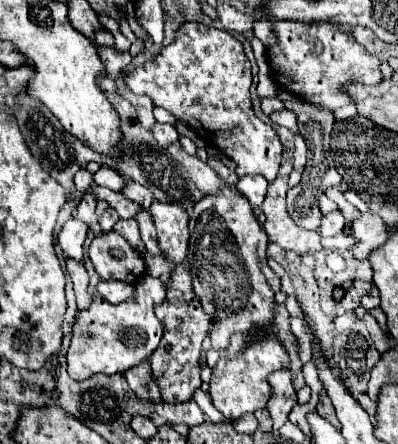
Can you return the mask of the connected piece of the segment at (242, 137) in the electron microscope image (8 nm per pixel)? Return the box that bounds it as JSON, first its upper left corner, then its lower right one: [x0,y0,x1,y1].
[123,22,283,182]

